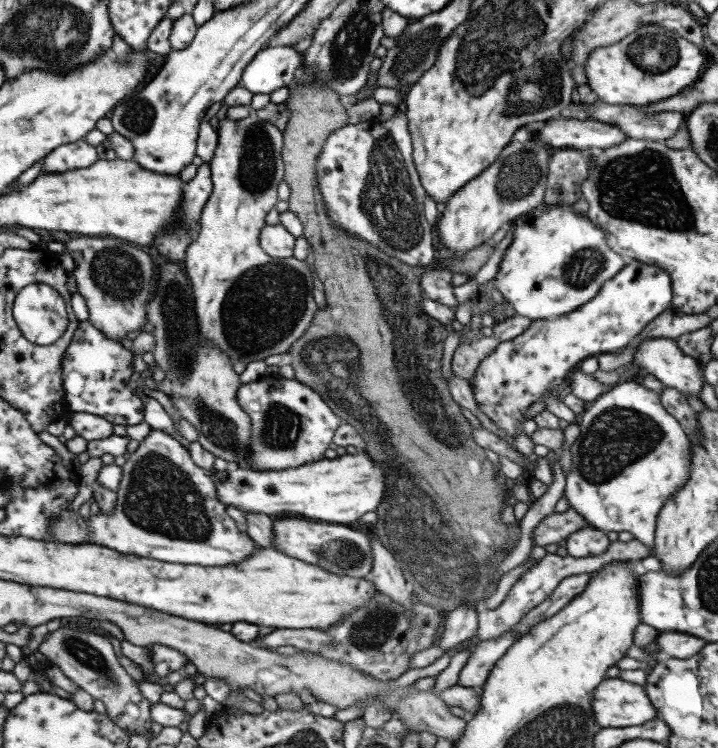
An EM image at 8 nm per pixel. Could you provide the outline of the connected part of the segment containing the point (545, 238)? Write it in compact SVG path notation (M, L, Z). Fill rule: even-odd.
M541 203L509 224L513 240L493 279L493 292L504 306L512 306L518 316L532 321L574 312L596 296L604 281L628 264L608 246L604 230L594 226L586 214L575 213L572 205L546 208Z

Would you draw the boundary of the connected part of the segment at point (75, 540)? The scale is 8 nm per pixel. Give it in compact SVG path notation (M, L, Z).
M152 429L148 436L132 446L126 454L122 468L122 479L117 491L117 504L110 513L90 514L88 521L70 508L49 525L54 542L62 544L96 544L124 554L135 554L142 558L176 564L198 566L232 566L256 552L258 544L247 534L244 527L238 527L230 518L219 499L213 478L208 476L192 460L188 449L170 434Z

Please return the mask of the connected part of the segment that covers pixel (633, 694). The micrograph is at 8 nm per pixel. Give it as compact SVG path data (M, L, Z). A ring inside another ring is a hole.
M607 677L594 689L592 712L600 728L624 728L638 726L658 719L642 685L626 680Z

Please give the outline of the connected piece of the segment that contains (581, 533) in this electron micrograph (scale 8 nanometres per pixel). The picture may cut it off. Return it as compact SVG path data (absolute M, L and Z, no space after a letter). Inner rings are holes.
M582 528L566 539L567 554L574 558L588 558L604 554L610 546L606 533L592 529Z

